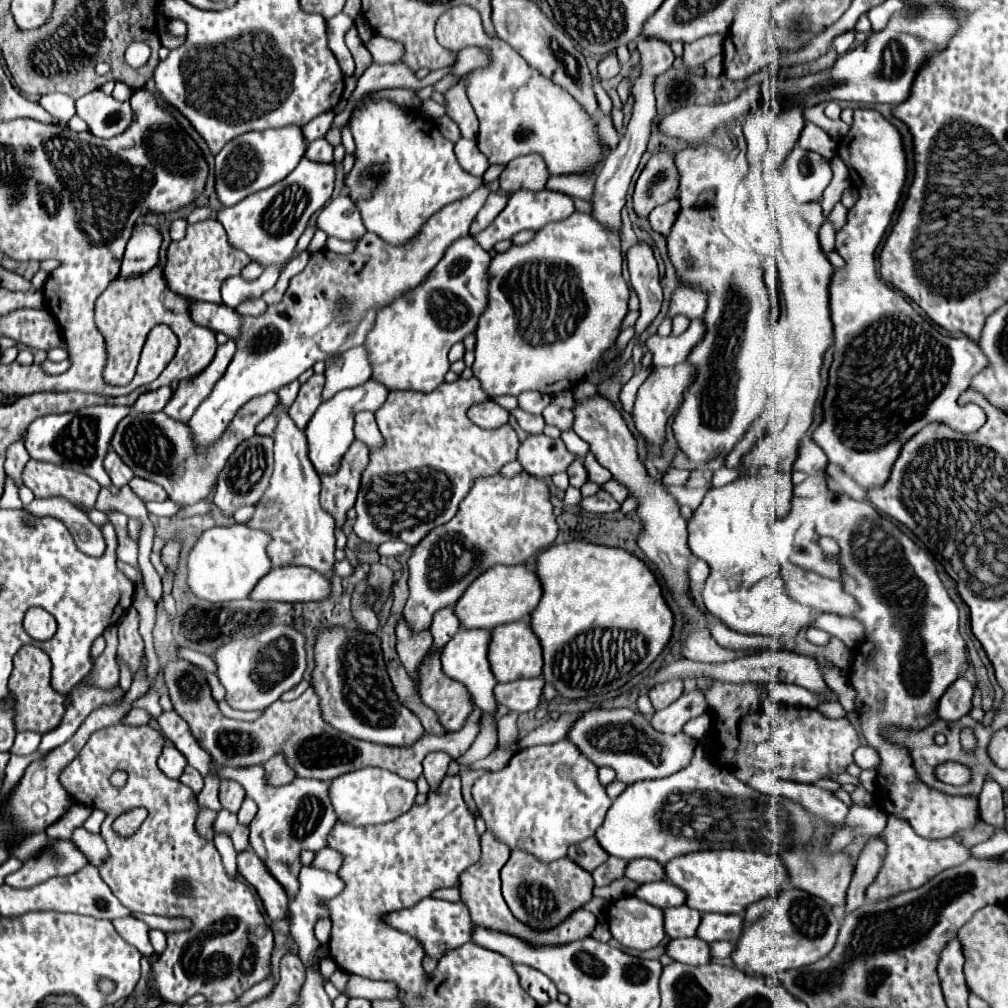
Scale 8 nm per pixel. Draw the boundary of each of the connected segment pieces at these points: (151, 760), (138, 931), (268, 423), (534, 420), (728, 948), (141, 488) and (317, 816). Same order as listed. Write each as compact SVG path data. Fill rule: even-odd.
M117 724L117 726L101 728L89 736L79 756L61 770L59 782L77 804L99 808L107 814L107 818L101 824L101 834L109 848L111 858L99 866L99 874L107 882L107 886L111 886L113 894L121 900L121 904L129 908L131 912L156 914L165 918L183 916L191 920L189 930L167 932L165 952L159 956L159 960L151 968L151 984L149 984L151 994L159 996L161 1000L175 1002L175 1004L185 1004L195 994L203 994L207 1002L211 1004L227 1004L227 1002L237 1000L253 984L267 978L271 952L273 952L273 932L267 926L249 884L241 876L231 878L221 864L221 856L215 844L197 834L195 820L199 814L199 806L197 806L197 796L193 794L193 790L189 790L179 780L165 778L165 774L161 774L161 770L157 768L157 758L163 750L163 744L165 740L161 732L153 730L147 724L145 726ZM115 770L127 772L127 782L121 788L115 788L109 782L109 776ZM137 806L143 806L149 810L147 820L131 838L119 838L111 828L113 820L121 812L137 808ZM179 880L189 880L189 886L191 886L189 896L183 896L177 892Z
M129 916L129 918L117 918L117 920L113 920L113 926L115 926L115 930L117 930L129 944L135 946L142 955L149 957L154 953L148 935L150 928L145 922Z
M269 414L263 422L259 422L259 424L257 424L257 430L255 430L255 432L257 432L257 434L261 434L261 436L271 436L271 434L273 434L273 430L275 430L275 426L277 426L275 422L277 422L277 420L275 420L275 416L273 416L273 414Z
M515 408L515 410L511 410L511 414L515 416L517 424L519 424L519 426L521 426L525 432L529 432L529 434L541 434L541 432L543 432L545 420L543 420L541 416L529 414L529 412L521 410L521 408Z
M713 942L711 944L711 956L713 958L729 958L735 946L731 942Z
M133 478L131 482L129 482L129 486L131 486L131 490L143 500L143 502L151 502L151 500L167 500L167 492L159 486L159 484L155 484L155 482L149 482L149 480L141 480L141 478Z
M251 766L251 768L223 768L219 770L219 778L231 778L237 780L249 798L253 798L259 806L257 818L249 824L251 830L251 846L255 854L265 862L269 872L285 886L289 898L293 898L299 890L299 852L309 850L321 850L327 846L327 836L331 828L337 822L337 814L333 810L333 804L329 802L329 782L319 782L315 778L295 778L293 782L273 788L265 782L265 770L263 766Z

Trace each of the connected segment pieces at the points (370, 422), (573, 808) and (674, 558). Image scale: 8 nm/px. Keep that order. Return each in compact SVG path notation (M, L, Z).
M367 410L357 412L357 418L355 418L355 438L365 442L369 448L381 446L383 438L381 438L381 432L377 428L373 412L367 412Z
M569 740L515 752L511 762L503 770L485 772L481 778L477 778L471 792L479 814L487 824L487 830L497 834L497 838L509 844L511 850L529 850L543 862L567 856L569 846L593 836L613 804L613 800L605 792L605 786L601 786L601 782L597 780L597 766L593 766L593 762L589 762Z
M595 394L591 398L585 398L573 406L573 430L577 432L579 438L583 438L589 446L591 452L597 456L597 460L613 474L615 480L625 484L631 494L637 496L639 500L639 516L643 520L643 534L639 538L639 546L645 552L645 556L657 564L659 572L665 576L667 586L673 590L679 606L683 608L683 614L687 620L697 620L695 632L687 638L683 644L683 656L693 658L693 660L703 660L703 662L727 662L739 656L745 656L745 652L733 652L727 648L721 648L713 636L707 630L705 614L697 608L697 604L691 598L691 580L689 580L689 564L693 560L691 550L687 548L687 522L679 514L679 506L675 498L665 490L665 486L655 484L655 480L647 474L645 466L639 462L635 438L629 432L623 416L615 408L611 400L607 400L601 394Z

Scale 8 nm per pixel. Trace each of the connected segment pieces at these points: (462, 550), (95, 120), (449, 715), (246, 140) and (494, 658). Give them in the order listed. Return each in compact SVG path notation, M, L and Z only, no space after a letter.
M523 472L515 478L503 478L501 474L493 478L479 478L473 490L465 496L459 506L459 512L437 530L429 532L425 542L419 542L409 558L409 600L405 604L405 620L413 630L425 630L431 626L433 614L445 606L453 606L461 596L463 590L485 570L495 564L523 564L541 548L547 548L557 538L557 522L553 516L553 504L549 502L549 486Z
M93 90L75 102L77 116L87 122L89 132L99 138L113 138L129 128L131 106L129 102L117 102L113 96Z
M427 654L417 668L419 694L423 702L433 708L441 720L441 724L449 730L461 730L475 710L475 702L471 694L461 686L461 682L453 682L453 678L445 676L441 670L439 654Z
M299 126L273 128L263 132L247 132L233 142L225 144L225 148L215 156L215 178L217 178L217 196L225 206L233 206L247 198L253 192L269 188L283 180L303 158L305 154L305 138Z
M517 620L513 626L503 624L493 630L493 638L489 644L489 664L497 682L513 682L519 678L541 676L541 670L543 670L541 644L527 620Z

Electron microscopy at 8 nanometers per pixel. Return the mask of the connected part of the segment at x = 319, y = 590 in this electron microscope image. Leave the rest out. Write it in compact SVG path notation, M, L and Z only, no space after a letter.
M303 566L273 568L257 582L251 596L253 600L279 600L279 602L313 602L331 594L331 578L317 574Z

